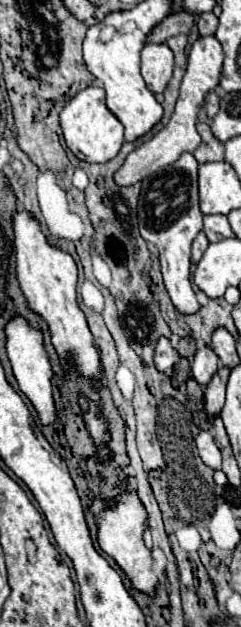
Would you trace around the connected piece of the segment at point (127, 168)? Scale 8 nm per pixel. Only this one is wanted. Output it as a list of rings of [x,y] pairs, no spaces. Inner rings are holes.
[[[200,36],[188,54],[188,68],[180,86],[180,98],[176,102],[176,110],[164,130],[160,130],[150,142],[140,144],[134,152],[128,154],[124,166],[114,174],[116,184],[120,186],[130,186],[136,184],[138,180],[144,180],[152,174],[156,174],[160,168],[176,162],[184,152],[192,152],[200,144],[200,134],[196,132],[196,116],[198,108],[204,104],[206,92],[218,88],[218,78],[222,70],[222,60],[224,60],[224,50],[216,36]]]

